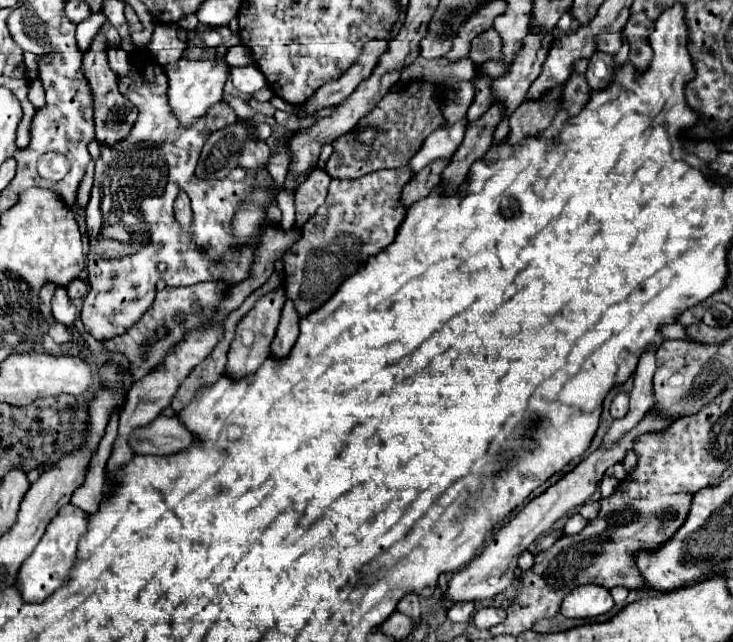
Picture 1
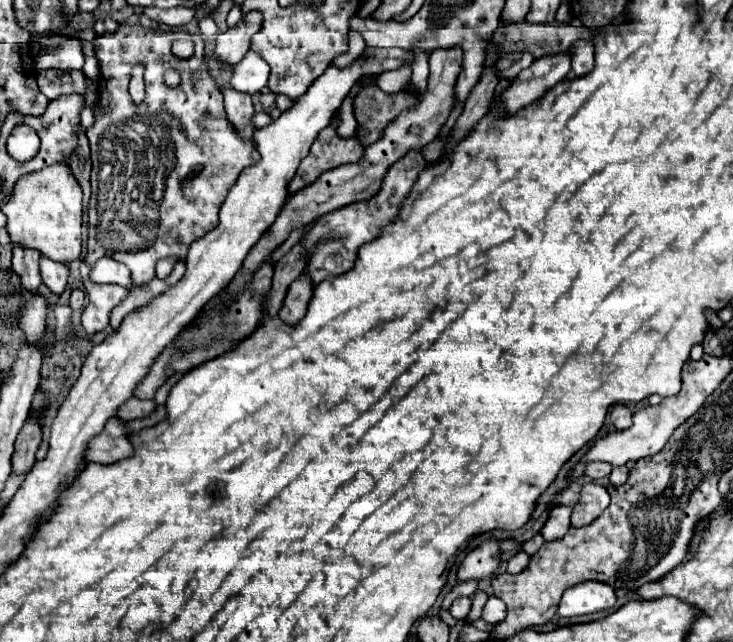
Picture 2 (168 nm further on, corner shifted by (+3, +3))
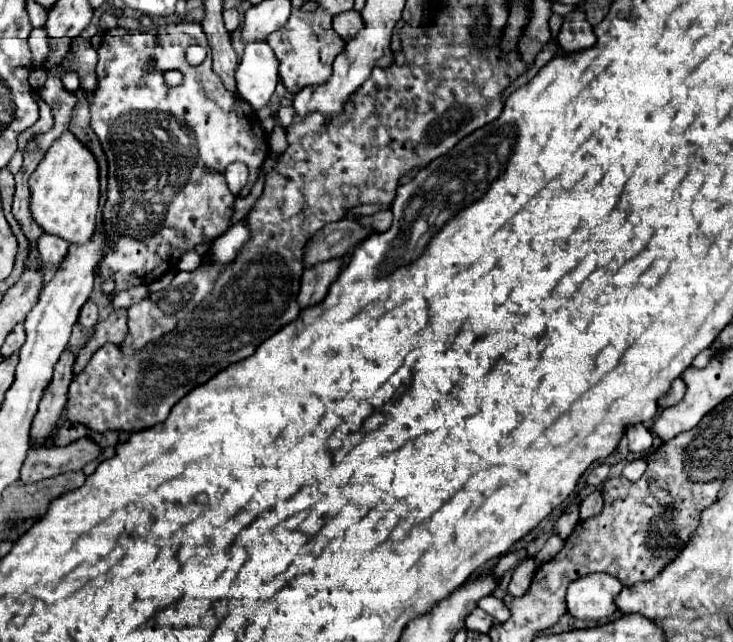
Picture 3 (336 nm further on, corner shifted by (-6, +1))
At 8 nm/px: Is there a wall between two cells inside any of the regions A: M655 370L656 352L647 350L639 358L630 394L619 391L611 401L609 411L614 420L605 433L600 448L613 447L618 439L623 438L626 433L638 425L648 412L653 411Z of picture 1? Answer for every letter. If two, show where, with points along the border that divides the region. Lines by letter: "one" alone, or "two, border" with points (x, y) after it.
A: two, border (630, 394), (628, 410), (622, 416), (614, 419)

